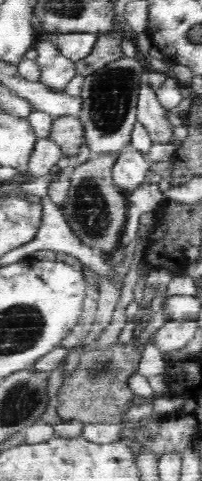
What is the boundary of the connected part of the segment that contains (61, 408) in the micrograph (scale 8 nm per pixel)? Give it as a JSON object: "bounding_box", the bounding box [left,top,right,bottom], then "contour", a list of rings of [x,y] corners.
{"bounding_box":[54,342,141,424],"contour":[[[114,342],[108,350],[92,349],[82,354],[80,362],[76,370],[70,374],[70,376],[64,377],[62,386],[57,391],[57,396],[54,398],[54,405],[58,415],[62,417],[62,420],[76,419],[83,424],[120,424],[124,421],[124,414],[132,406],[132,400],[138,398],[138,394],[128,388],[129,376],[138,370],[138,363],[140,362],[141,354],[132,347],[130,343],[127,345],[120,345]]]}

